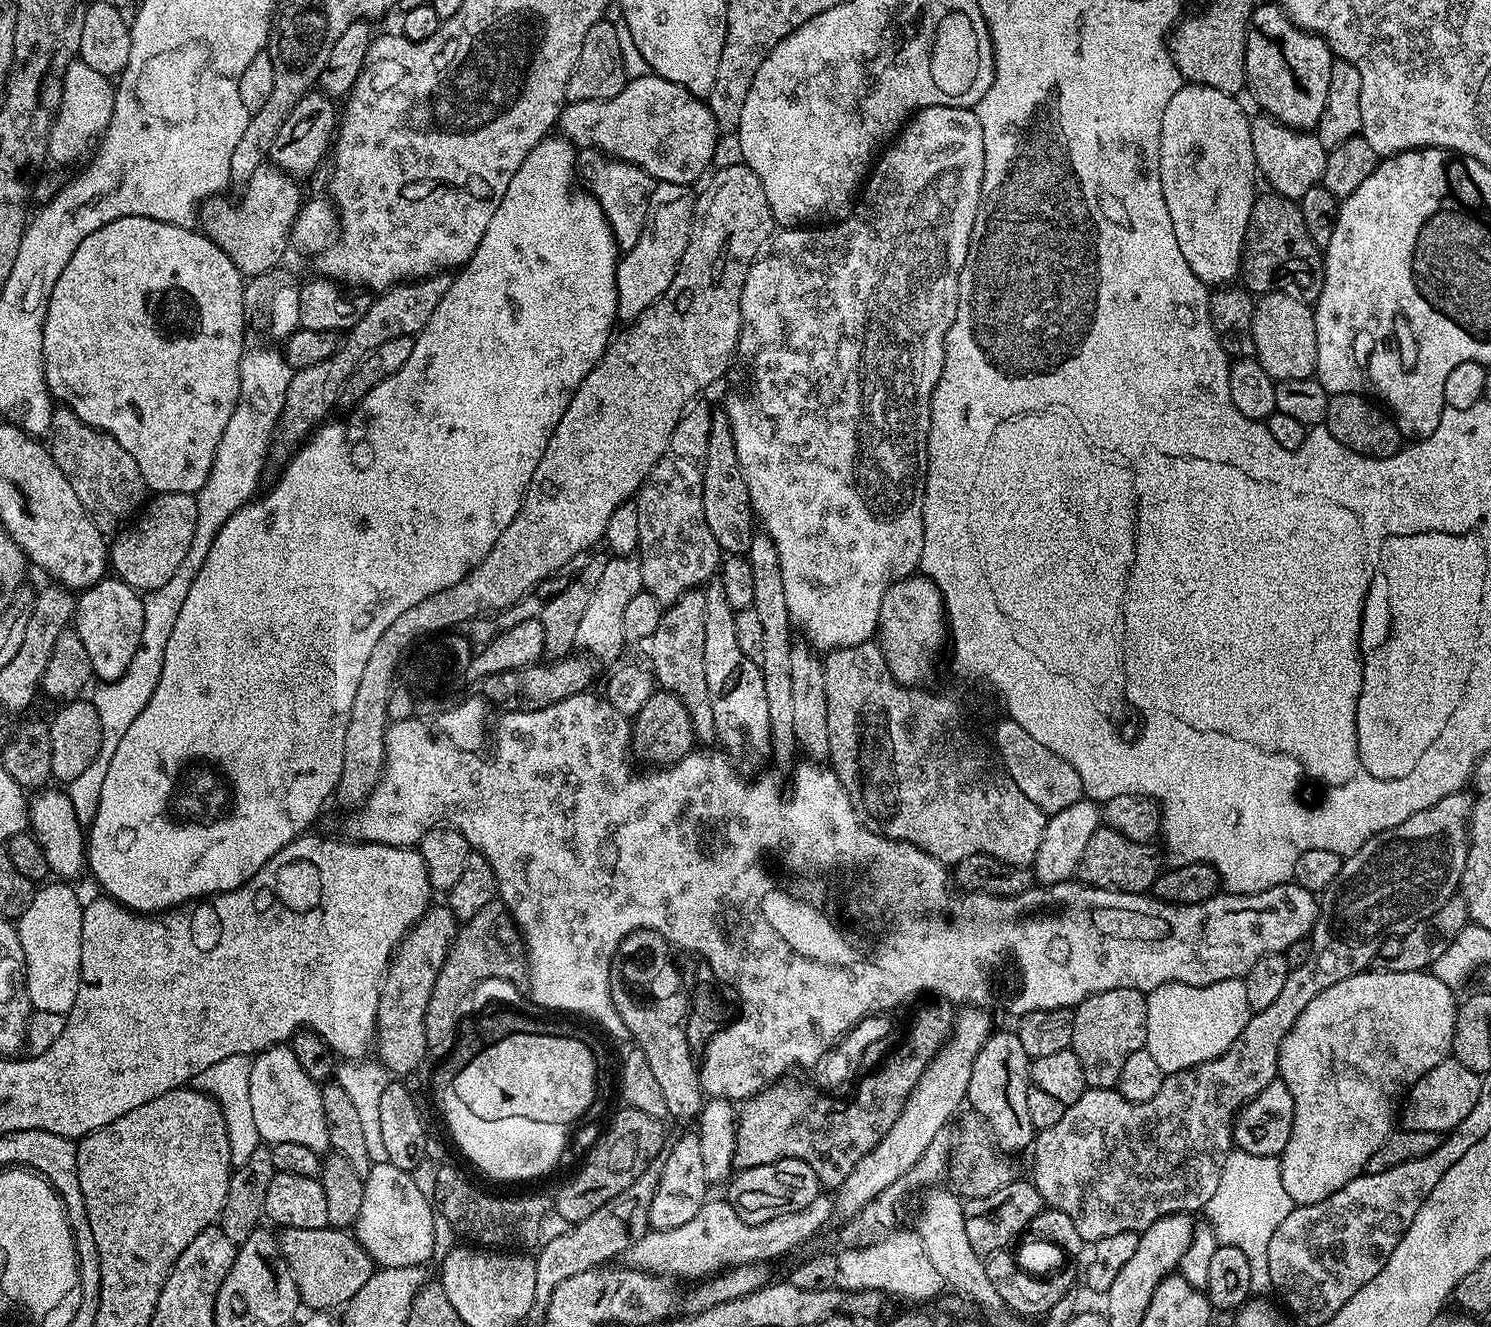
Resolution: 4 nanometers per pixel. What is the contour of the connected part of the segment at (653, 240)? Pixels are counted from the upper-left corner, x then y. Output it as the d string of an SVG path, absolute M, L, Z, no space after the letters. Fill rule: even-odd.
M657 183L652 189L650 206L642 234L633 248L619 257L616 265L616 289L618 290L617 317L631 322L645 312L651 304L674 282L674 274L682 262L682 254L690 242L692 211L696 208L696 196L687 184Z

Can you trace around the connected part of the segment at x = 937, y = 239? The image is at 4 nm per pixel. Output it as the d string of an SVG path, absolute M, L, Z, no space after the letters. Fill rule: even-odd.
M950 106L923 108L883 149L863 185L858 203L849 215L831 226L797 226L777 231L748 268L740 299L740 337L736 355L726 373L728 397L722 408L733 430L734 446L737 447L738 462L749 487L753 513L764 519L763 531L778 550L782 586L786 586L786 610L793 625L804 631L803 639L813 649L831 650L869 643L878 632L882 598L886 590L895 580L905 580L919 569L932 388L938 386L938 378L942 374L944 339L956 320L958 278L970 250L974 218L978 214L982 194L983 173L982 126L975 111Z

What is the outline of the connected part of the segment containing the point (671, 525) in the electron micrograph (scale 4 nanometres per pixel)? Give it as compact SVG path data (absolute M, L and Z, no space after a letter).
M695 410L680 415L668 448L662 458L658 458L656 465L648 471L648 475L643 477L640 490L634 497L638 506L638 559L642 570L643 591L654 594L661 606L672 604L684 592L707 585L717 575L720 567L722 551L710 532L703 510L703 470L706 466L712 415L711 411Z

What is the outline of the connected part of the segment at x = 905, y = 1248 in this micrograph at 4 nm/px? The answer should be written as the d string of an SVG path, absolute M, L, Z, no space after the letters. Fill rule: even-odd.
M893 1230L887 1236L881 1236L861 1248L844 1248L838 1256L839 1283L848 1290L878 1292L889 1297L901 1296L904 1300L928 1300L940 1291L945 1291L942 1275L938 1274L937 1268L930 1262L918 1232L900 1231Z

